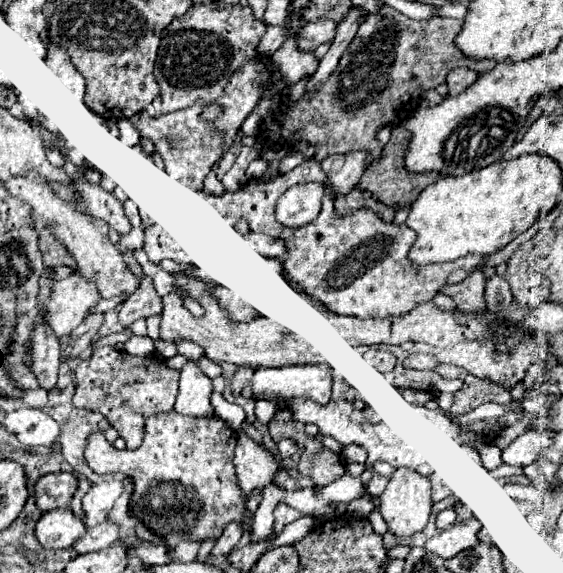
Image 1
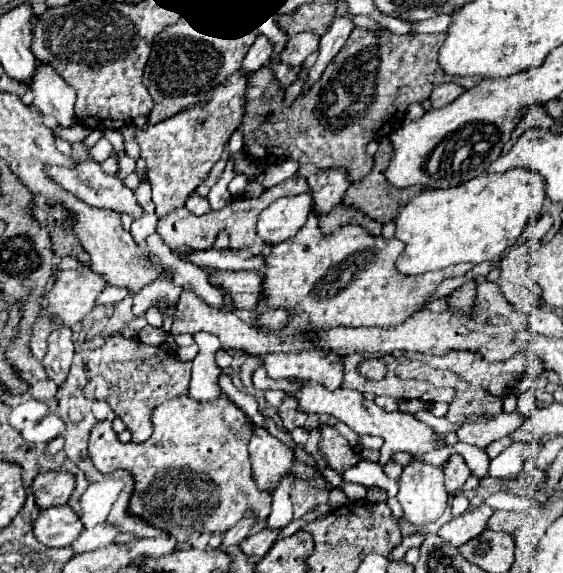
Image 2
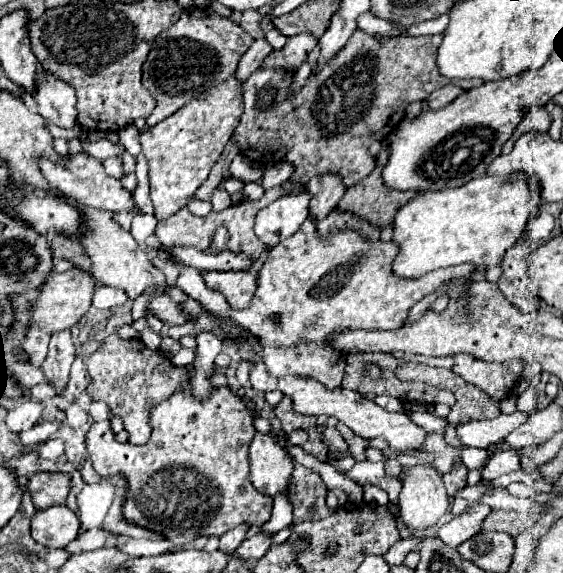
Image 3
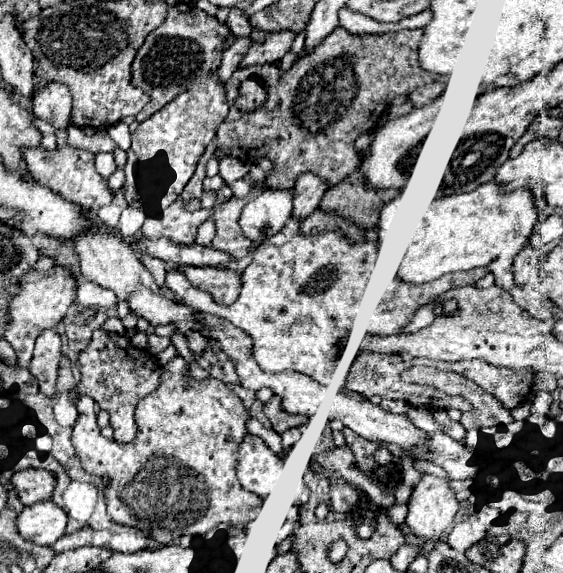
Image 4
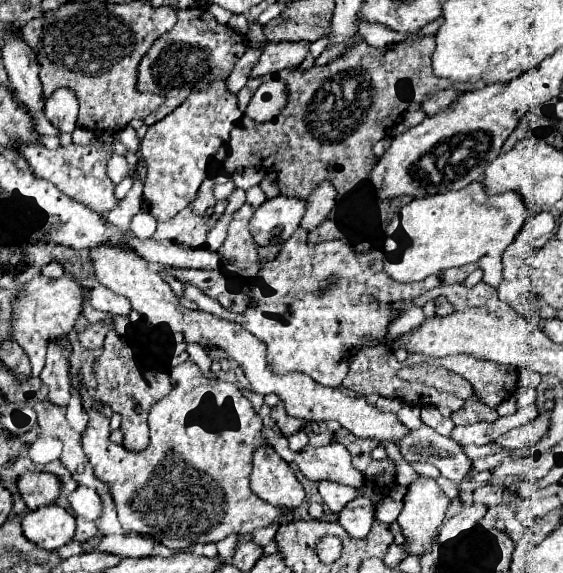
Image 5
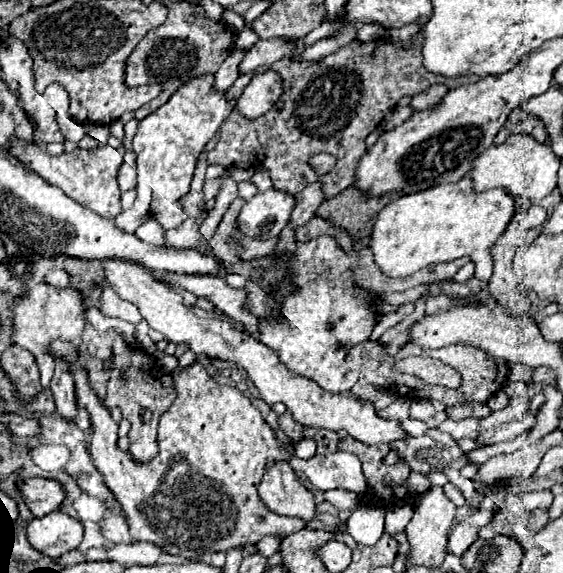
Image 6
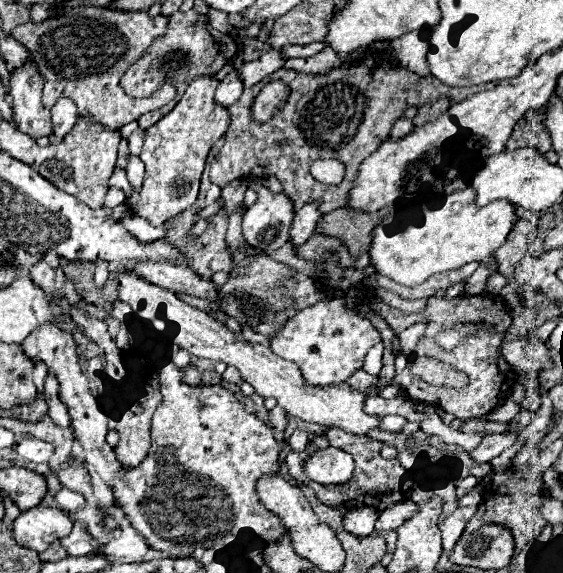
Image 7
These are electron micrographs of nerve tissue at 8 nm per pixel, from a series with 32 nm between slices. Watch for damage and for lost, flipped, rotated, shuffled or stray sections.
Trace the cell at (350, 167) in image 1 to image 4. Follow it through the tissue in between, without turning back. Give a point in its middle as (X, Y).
(309, 188)

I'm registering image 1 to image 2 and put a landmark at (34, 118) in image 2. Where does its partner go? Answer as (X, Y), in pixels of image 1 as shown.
(23, 129)

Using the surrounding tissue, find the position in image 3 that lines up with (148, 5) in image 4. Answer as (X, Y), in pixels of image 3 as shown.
(157, 8)

